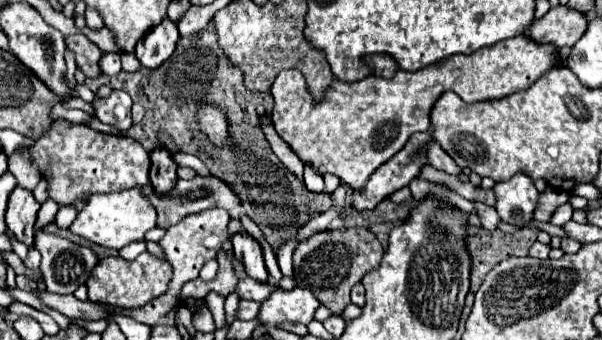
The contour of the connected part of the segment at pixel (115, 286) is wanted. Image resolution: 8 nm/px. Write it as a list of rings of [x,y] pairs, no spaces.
[[[148,251],[140,253],[134,261],[126,261],[122,257],[108,257],[98,261],[98,265],[92,269],[86,281],[88,299],[122,309],[138,309],[154,301],[156,297],[164,295],[168,291],[170,279],[172,279],[172,265],[166,259],[160,259]]]

